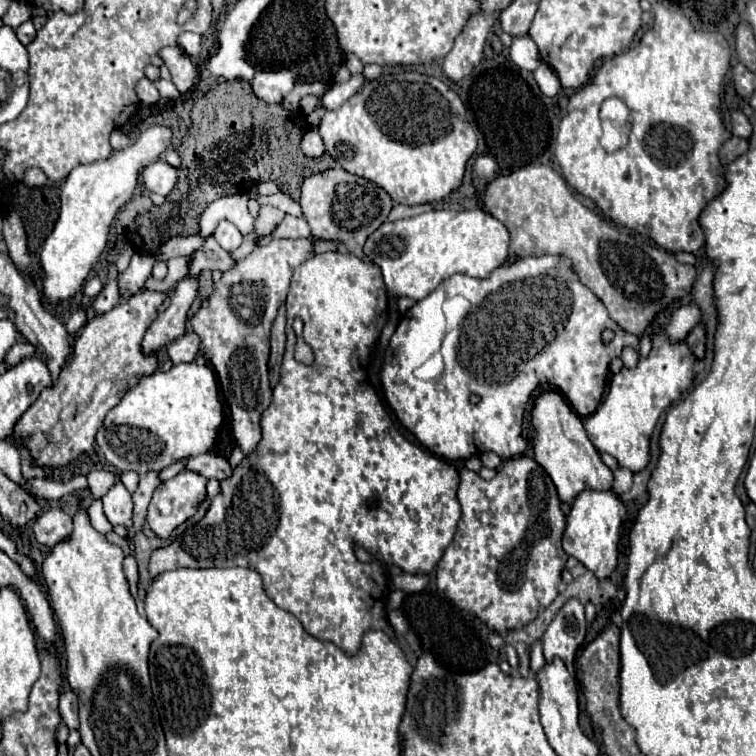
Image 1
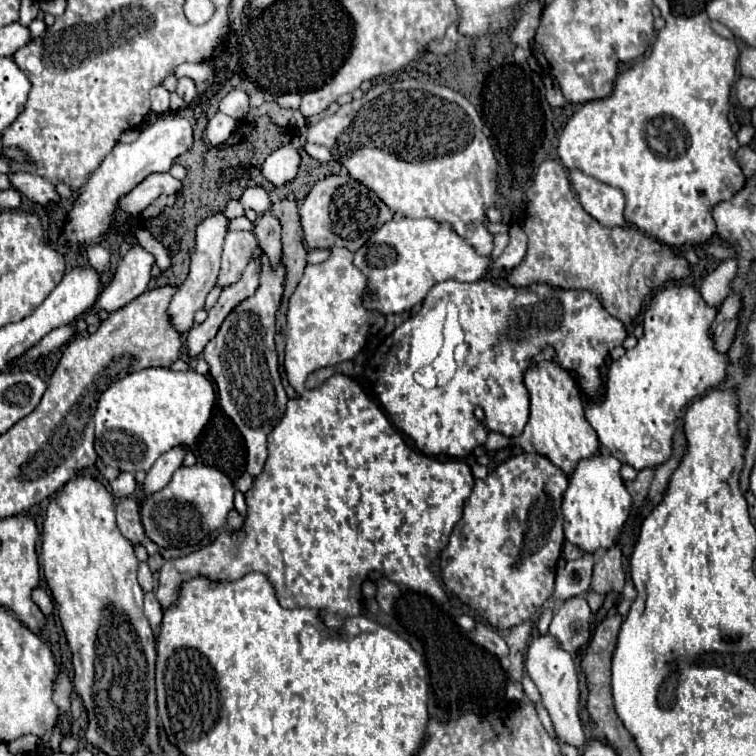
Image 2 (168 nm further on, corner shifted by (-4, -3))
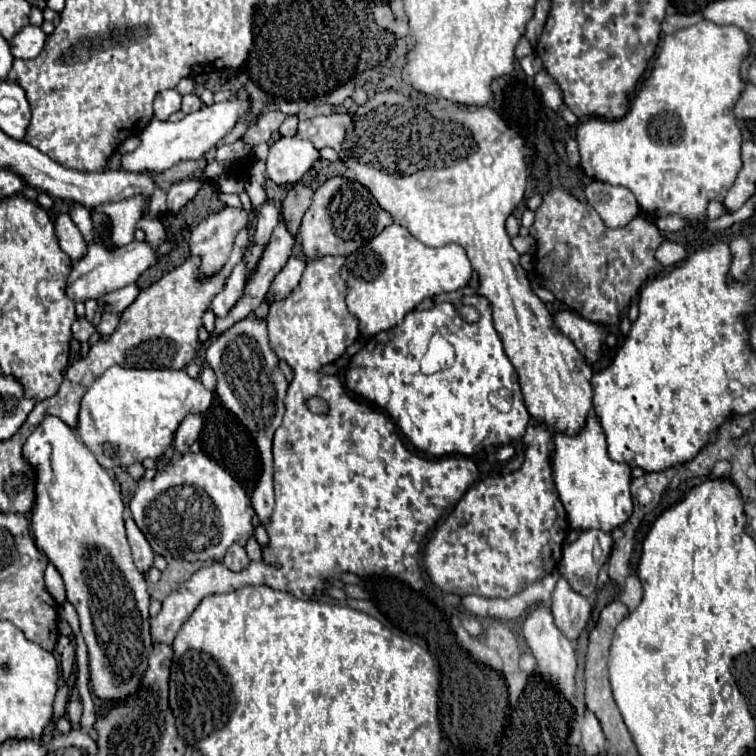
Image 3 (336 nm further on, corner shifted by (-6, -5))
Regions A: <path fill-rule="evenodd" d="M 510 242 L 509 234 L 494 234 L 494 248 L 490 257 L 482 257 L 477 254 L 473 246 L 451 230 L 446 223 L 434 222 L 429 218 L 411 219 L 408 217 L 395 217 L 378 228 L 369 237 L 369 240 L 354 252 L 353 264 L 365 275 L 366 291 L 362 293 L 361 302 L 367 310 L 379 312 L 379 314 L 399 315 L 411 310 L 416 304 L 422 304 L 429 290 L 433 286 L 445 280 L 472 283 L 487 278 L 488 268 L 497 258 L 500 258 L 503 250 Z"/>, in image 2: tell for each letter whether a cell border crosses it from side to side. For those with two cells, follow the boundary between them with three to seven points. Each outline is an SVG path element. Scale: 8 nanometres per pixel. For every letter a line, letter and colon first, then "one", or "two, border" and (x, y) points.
A: one

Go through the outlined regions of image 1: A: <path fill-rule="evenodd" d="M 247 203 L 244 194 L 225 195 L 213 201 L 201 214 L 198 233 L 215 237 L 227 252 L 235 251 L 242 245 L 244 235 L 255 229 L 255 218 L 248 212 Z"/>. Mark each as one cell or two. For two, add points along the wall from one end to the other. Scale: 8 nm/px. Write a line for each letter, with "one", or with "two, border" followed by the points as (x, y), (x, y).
A: two, border (244, 234), (229, 220), (222, 218), (215, 226), (211, 235)

